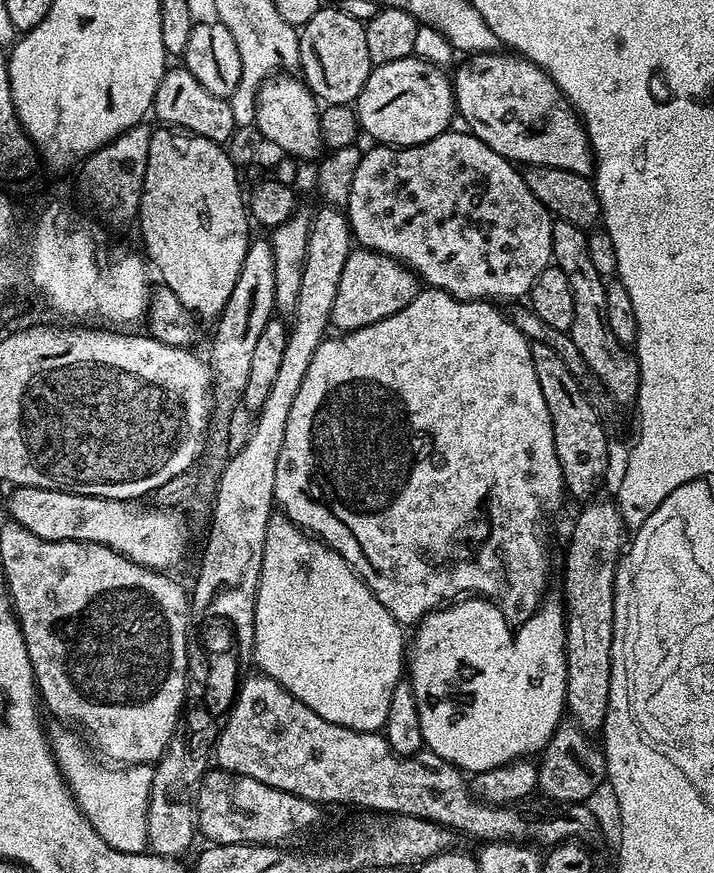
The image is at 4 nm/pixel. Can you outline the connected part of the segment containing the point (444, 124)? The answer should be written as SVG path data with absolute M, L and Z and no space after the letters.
M413 54L373 67L366 86L354 101L359 131L372 142L392 148L409 148L425 144L449 131L448 124L457 115L453 81L443 67L431 64Z

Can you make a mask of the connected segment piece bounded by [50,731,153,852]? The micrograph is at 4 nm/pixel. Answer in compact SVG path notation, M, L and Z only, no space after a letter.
M75 731L60 732L51 737L52 756L60 768L68 789L90 826L119 852L143 852L148 848L147 806L151 796L153 765L109 766L92 761L89 745Z

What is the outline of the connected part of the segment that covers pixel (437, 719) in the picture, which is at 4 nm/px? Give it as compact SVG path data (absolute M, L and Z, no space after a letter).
M461 598L443 608L436 609L424 617L415 629L416 641L411 641L410 651L406 656L406 676L412 682L414 698L418 702L418 714L422 722L422 738L427 751L438 754L446 762L460 769L465 774L475 774L494 770L503 764L510 764L513 760L522 760L535 757L543 753L545 746L550 742L554 730L566 716L566 609L559 599L545 599L523 626L515 629L516 637L512 637L513 629L504 616L504 611L488 598Z

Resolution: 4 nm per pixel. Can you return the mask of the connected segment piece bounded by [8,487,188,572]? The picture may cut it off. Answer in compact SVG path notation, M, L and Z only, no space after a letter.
M15 487L11 492L9 517L43 540L78 540L106 545L144 568L163 572L173 571L186 556L188 524L177 509L153 508L135 501L102 499L101 496L40 487Z

